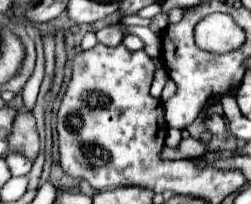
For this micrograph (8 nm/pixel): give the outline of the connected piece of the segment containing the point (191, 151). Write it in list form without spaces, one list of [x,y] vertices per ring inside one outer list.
[[[193,137],[182,139],[176,150],[168,150],[168,146],[164,146],[164,158],[180,158],[180,154],[182,154],[182,158],[192,158],[204,156],[208,152],[210,152],[210,148],[202,140],[196,140]]]

